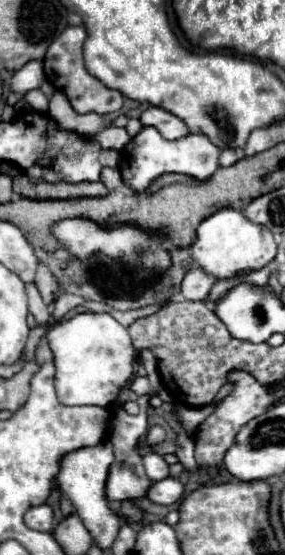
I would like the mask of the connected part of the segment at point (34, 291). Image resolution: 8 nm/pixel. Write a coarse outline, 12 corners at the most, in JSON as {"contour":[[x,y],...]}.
{"contour":[[26,283],[30,313],[46,323],[46,303],[36,283]]}

